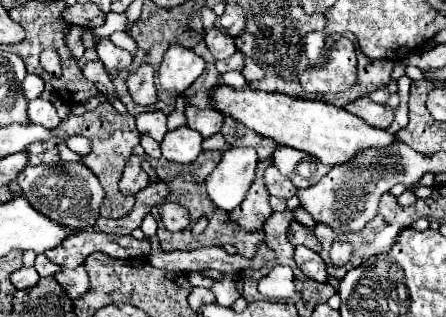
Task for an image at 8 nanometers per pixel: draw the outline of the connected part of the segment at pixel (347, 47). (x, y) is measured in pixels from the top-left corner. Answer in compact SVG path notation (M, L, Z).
M340 38L322 66L308 68L300 76L300 84L306 92L328 94L344 92L356 84L356 48L348 38Z

